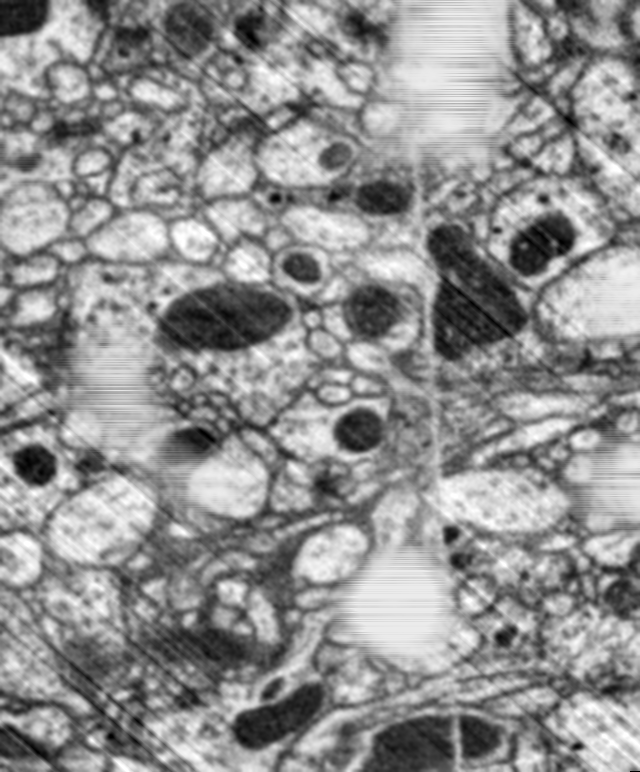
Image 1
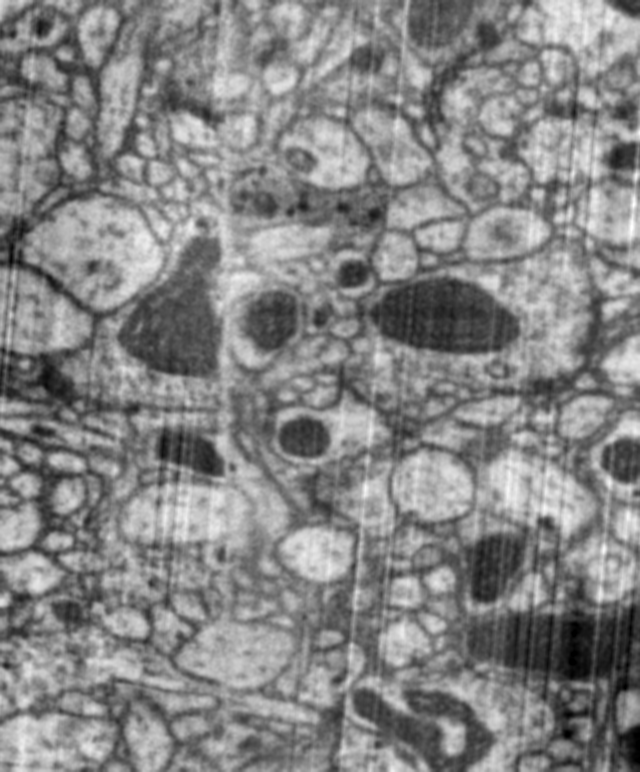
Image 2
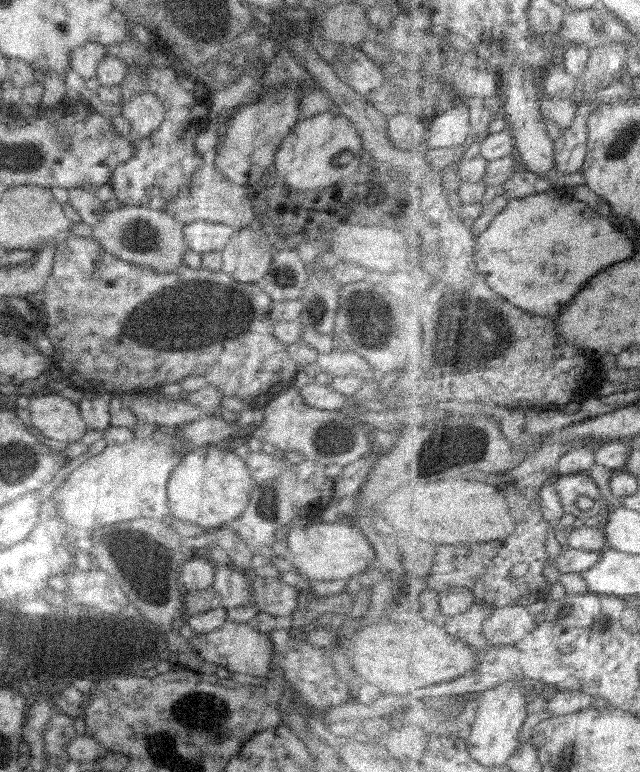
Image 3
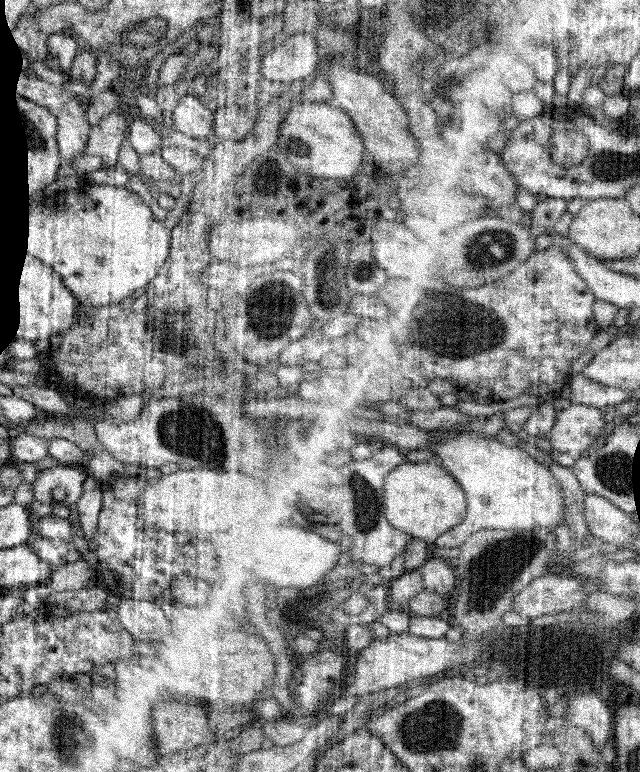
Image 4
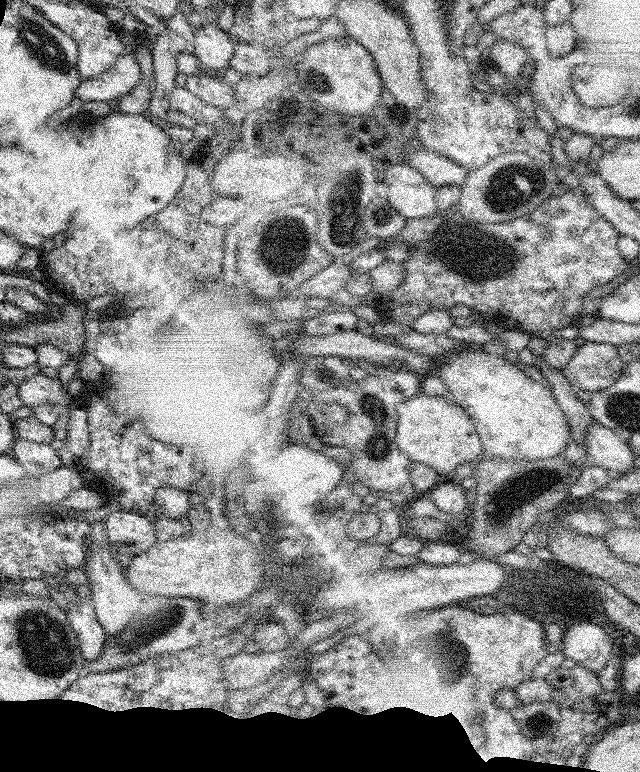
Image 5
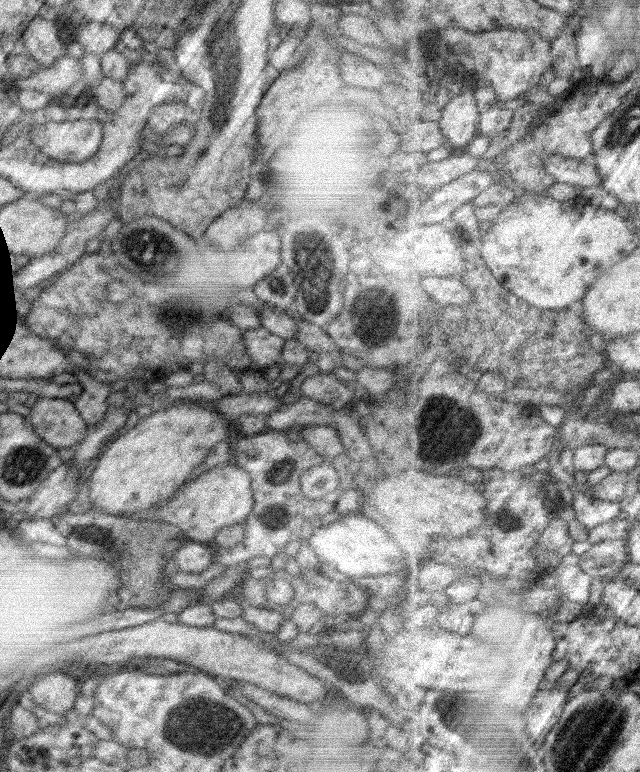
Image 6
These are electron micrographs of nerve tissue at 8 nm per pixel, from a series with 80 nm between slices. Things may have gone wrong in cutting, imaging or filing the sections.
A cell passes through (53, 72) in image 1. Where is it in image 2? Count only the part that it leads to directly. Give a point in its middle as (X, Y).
(559, 66)

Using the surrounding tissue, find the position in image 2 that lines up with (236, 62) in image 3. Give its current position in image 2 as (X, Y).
(403, 62)

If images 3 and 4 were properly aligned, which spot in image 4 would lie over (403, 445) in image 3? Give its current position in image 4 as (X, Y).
(241, 437)

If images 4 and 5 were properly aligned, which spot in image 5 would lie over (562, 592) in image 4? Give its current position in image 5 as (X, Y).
(571, 527)

